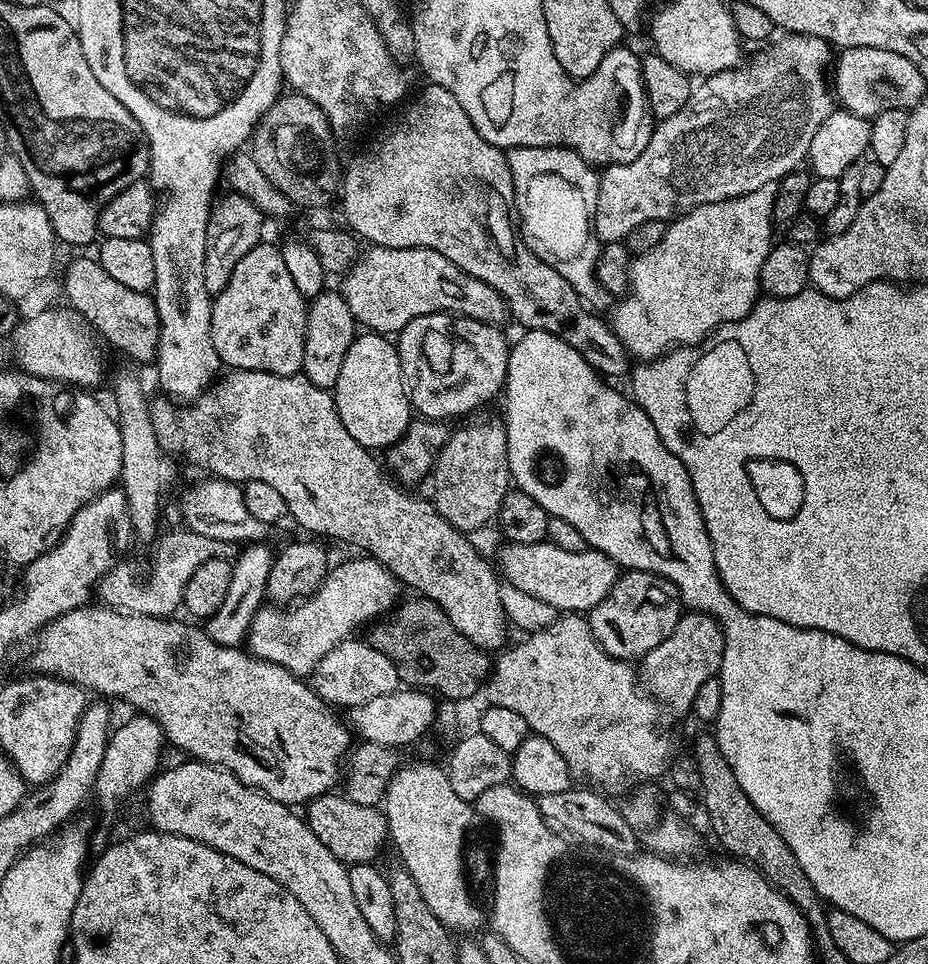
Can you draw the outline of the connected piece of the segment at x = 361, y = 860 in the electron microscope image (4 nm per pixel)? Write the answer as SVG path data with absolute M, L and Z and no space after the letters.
M338 793L316 796L308 802L304 817L315 837L346 866L373 863L384 844L387 845L388 819L379 807L361 806L346 794Z

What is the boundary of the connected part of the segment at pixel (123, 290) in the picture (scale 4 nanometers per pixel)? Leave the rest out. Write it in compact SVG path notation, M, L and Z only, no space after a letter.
M80 256L68 264L64 272L64 296L73 312L94 329L105 345L113 344L140 364L151 365L156 359L156 338L160 326L155 299L149 293L135 292L122 282L114 282L99 259Z

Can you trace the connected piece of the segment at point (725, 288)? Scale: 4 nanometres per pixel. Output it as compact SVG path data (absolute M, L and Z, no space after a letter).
M771 183L758 186L758 190L750 190L750 194L742 194L738 198L698 206L671 221L665 227L662 242L658 242L654 250L633 259L628 291L617 303L621 304L617 306L616 313L610 316L612 329L629 357L647 362L671 349L695 346L709 339L720 325L741 320L748 314L761 295L762 262L766 262L766 254L770 254L774 247L772 215L775 197L776 184Z

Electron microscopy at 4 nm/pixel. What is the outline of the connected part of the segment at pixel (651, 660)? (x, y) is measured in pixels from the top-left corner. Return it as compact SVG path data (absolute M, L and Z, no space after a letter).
M685 611L670 638L658 642L658 646L654 646L654 650L647 652L639 661L639 683L646 689L647 695L663 705L669 713L672 711L676 716L687 717L699 688L719 677L723 653L724 631L716 617L707 616L704 612Z

